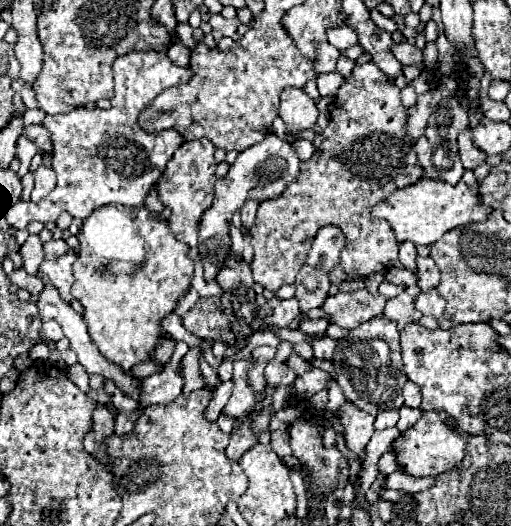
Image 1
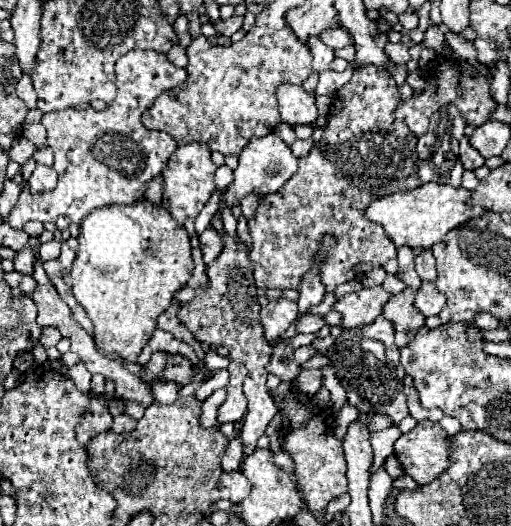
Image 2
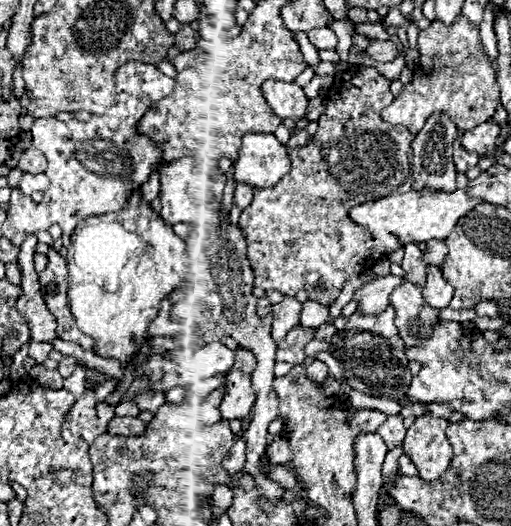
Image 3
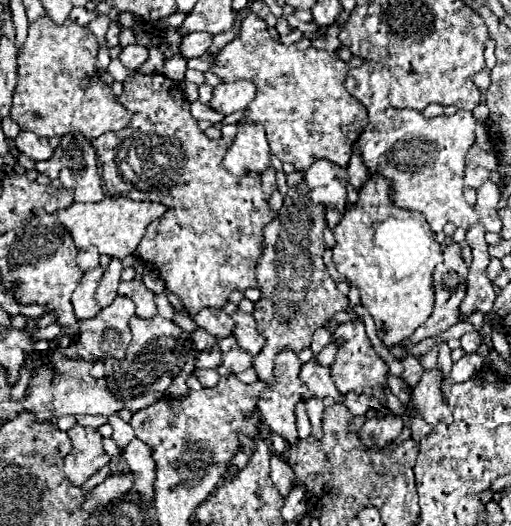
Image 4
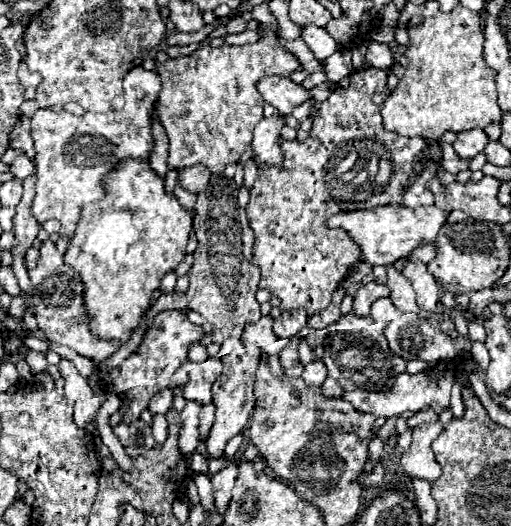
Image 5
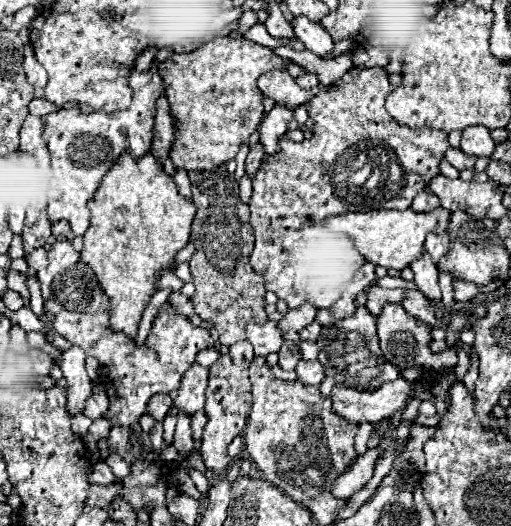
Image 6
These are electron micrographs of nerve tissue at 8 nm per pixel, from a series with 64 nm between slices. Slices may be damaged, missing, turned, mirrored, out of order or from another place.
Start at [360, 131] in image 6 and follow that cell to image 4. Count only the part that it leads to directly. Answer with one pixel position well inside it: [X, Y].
[205, 243]

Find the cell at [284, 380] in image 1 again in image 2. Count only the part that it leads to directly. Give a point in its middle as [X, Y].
[283, 364]

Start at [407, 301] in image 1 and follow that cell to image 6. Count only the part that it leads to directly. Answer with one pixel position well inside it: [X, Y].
[406, 343]

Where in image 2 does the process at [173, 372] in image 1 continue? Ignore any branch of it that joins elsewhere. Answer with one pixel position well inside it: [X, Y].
[166, 393]

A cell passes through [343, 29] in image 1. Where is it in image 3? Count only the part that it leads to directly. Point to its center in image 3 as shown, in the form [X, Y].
[323, 38]

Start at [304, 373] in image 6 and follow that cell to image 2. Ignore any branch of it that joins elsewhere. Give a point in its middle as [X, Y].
[309, 382]

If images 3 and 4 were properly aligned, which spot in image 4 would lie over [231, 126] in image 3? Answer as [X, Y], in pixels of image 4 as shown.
[281, 128]

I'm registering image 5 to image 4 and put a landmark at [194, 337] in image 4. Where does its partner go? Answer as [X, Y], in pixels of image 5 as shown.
[325, 336]

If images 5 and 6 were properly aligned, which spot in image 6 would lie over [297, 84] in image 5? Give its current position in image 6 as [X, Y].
[299, 82]

